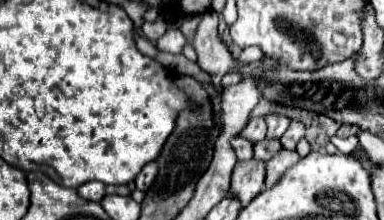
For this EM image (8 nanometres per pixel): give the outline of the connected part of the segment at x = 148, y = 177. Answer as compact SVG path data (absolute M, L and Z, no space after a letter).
M148 163L148 165L140 171L140 177L136 179L136 187L138 187L142 193L146 193L146 189L154 185L156 175L158 175L158 165L156 165L156 163Z

